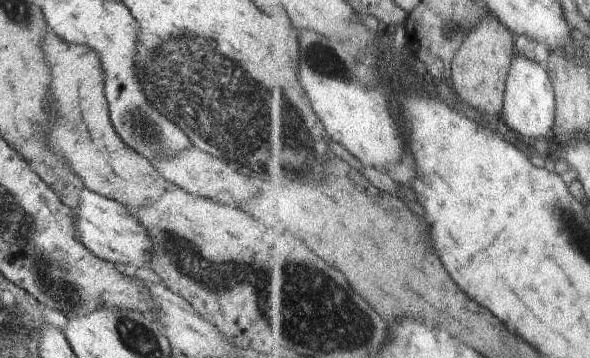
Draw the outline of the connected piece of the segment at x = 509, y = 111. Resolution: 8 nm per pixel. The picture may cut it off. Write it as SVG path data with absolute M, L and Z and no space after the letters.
M519 55L510 73L502 119L503 123L523 135L537 139L555 132L558 122L558 93L553 74L547 65Z

